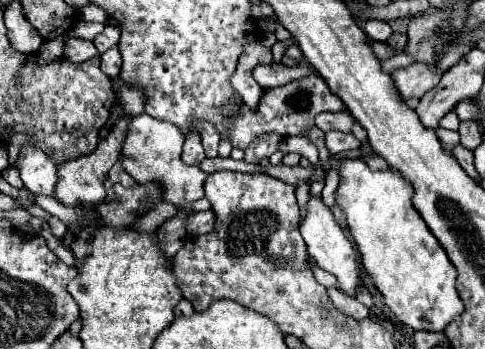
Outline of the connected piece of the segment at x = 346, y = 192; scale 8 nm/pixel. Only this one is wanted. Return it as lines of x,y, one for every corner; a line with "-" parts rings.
344,160
340,172
340,186
336,190
336,204
344,210
346,222
350,226
352,238
360,250
362,266
384,296
386,306
396,314
396,318
410,326
412,330
426,332
444,332
444,326
452,322
458,314
462,314
464,304
456,292
456,270
448,260
444,248
430,234
426,222
410,202
412,186
396,172
384,170
374,172
366,166
364,160

